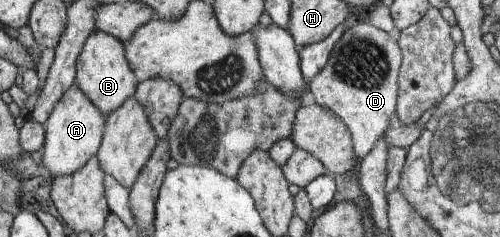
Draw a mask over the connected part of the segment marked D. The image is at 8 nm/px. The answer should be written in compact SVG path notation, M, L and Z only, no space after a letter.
M359 17L342 33L324 69L308 81L315 103L333 111L350 130L356 158L366 157L395 123L401 61L398 43L370 22L360 22Z

